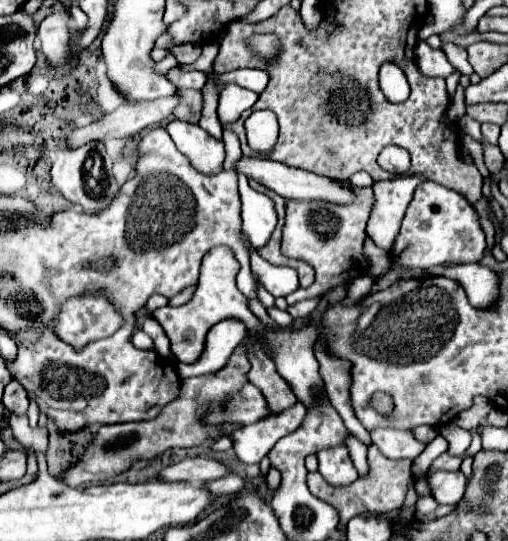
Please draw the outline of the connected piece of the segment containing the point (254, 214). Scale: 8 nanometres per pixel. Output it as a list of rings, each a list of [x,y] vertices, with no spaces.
[[[240,175],[240,199],[242,199],[242,221],[244,221],[244,237],[250,241],[250,245],[254,249],[262,247],[270,233],[276,227],[276,211],[274,211],[274,203],[254,191],[248,185],[248,179],[244,179]]]

